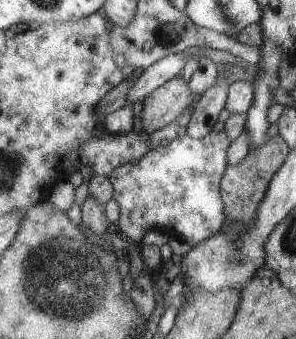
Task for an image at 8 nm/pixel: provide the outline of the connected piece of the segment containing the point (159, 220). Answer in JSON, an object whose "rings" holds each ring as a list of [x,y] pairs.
{"rings":[[[211,130],[211,133],[208,133],[201,139],[193,139],[185,133],[183,136],[175,137],[175,139],[169,141],[168,145],[163,146],[162,144],[159,144],[155,149],[149,150],[149,153],[147,153],[143,159],[140,159],[139,161],[131,161],[131,163],[124,163],[122,166],[119,166],[118,169],[115,170],[115,173],[111,175],[111,177],[108,177],[114,187],[113,198],[119,206],[119,219],[117,220],[117,226],[123,233],[122,238],[121,235],[115,235],[115,243],[118,244],[120,242],[125,242],[127,244],[140,247],[142,239],[146,233],[149,231],[159,230],[171,238],[182,239],[193,247],[194,245],[197,245],[197,243],[211,238],[211,235],[218,233],[222,229],[223,223],[226,222],[226,205],[223,203],[222,199],[221,181],[222,178],[225,177],[228,166],[227,149],[231,142],[231,136],[227,135],[225,130],[220,132]]]}

